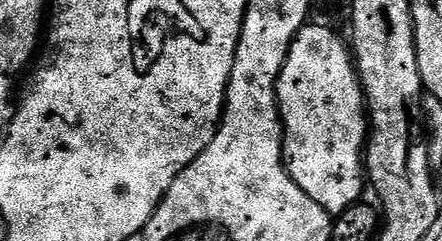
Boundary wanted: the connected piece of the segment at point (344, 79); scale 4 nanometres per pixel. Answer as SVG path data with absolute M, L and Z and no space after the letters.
M306 24L296 33L276 82L276 103L280 105L280 124L284 128L284 160L294 184L329 216L340 216L359 200L364 186L366 190L366 137L370 123L349 43L345 39L343 42L328 26L312 25Z

